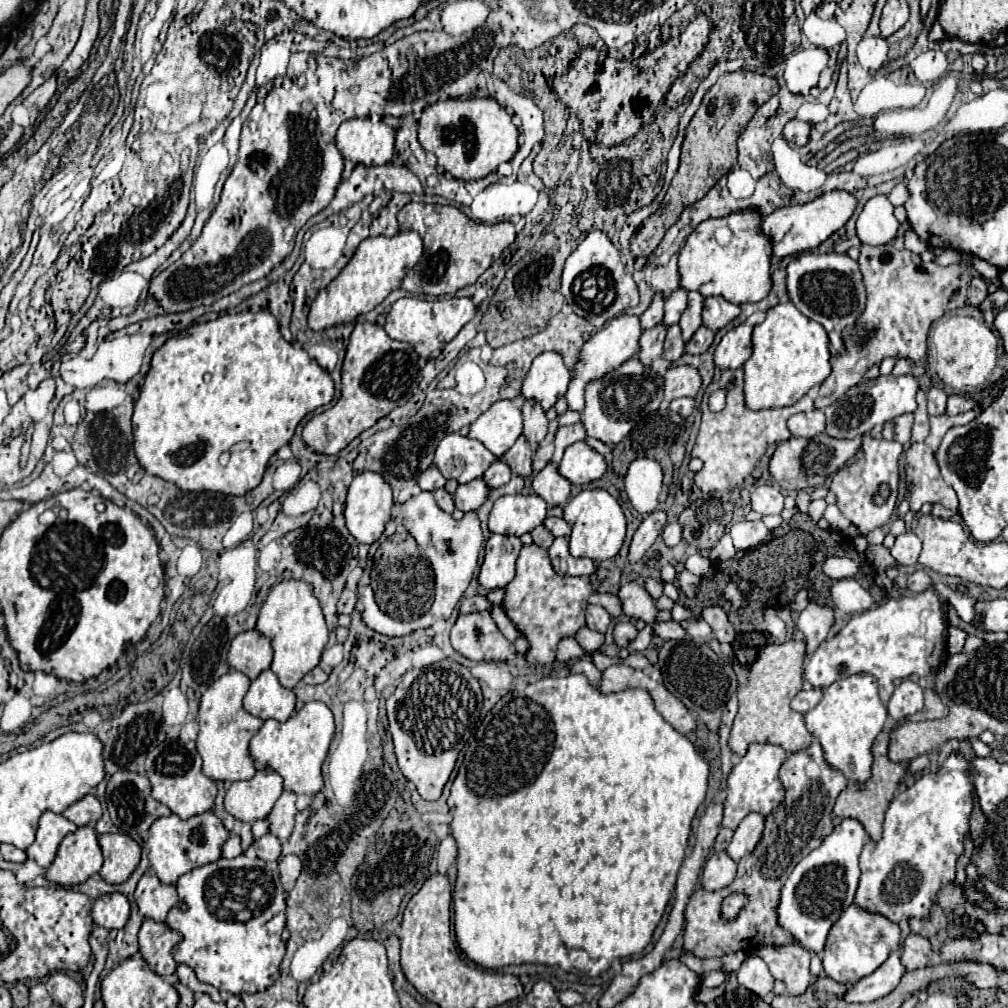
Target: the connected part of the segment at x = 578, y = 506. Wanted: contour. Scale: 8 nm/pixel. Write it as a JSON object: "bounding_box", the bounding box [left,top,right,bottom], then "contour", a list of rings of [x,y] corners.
{"bounding_box":[564,489,626,559],"contour":[[[584,489],[564,505],[564,521],[572,527],[570,553],[588,559],[612,559],[626,537],[626,517],[618,501],[606,489]]]}

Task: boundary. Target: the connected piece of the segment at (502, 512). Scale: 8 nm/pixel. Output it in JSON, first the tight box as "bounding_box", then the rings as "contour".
{"bounding_box":[488,495,546,535],"contour":[[[504,495],[500,497],[488,519],[488,527],[492,533],[502,535],[524,535],[530,533],[536,525],[540,525],[546,519],[546,503],[540,499],[540,495]]]}

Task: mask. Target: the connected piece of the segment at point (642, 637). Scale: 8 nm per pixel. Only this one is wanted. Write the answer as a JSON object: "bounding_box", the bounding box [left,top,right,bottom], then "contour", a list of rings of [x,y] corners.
{"bounding_box":[620,624,652,657],"contour":[[[647,624],[643,630],[641,630],[635,640],[633,640],[626,648],[620,651],[620,657],[628,657],[628,654],[636,651],[642,651],[646,649],[652,640],[652,627]]]}

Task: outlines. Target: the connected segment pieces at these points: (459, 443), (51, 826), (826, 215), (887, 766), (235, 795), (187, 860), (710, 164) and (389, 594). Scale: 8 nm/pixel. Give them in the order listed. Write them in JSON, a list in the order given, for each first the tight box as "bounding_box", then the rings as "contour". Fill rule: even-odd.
[{"bounding_box":[434,433,496,483],"contour":[[[450,433],[438,443],[434,465],[446,479],[468,483],[482,477],[494,459],[496,455],[492,455],[480,441],[460,433]]]},{"bounding_box":[26,811,76,869],"contour":[[[44,811],[40,817],[40,827],[36,831],[36,841],[26,849],[28,859],[36,861],[42,869],[48,869],[56,857],[60,841],[72,831],[76,831],[76,825],[64,819],[64,815]]]},{"bounding_box":[762,191,858,259],"contour":[[[828,191],[822,193],[820,197],[802,203],[802,205],[788,205],[776,209],[772,215],[764,217],[762,221],[762,231],[772,237],[774,245],[774,257],[782,259],[786,255],[794,255],[800,251],[810,251],[816,249],[822,241],[826,241],[832,233],[836,233],[844,223],[852,217],[854,209],[858,205],[858,199],[850,191]]]},{"bounding_box":[832,731,906,841],"contour":[[[882,731],[876,739],[874,739],[874,745],[872,745],[872,757],[874,757],[874,763],[872,763],[872,777],[868,779],[868,783],[848,783],[846,789],[838,795],[836,803],[834,803],[834,809],[832,809],[832,815],[834,817],[840,817],[840,819],[846,819],[846,817],[852,817],[852,819],[858,819],[866,833],[878,841],[880,835],[882,835],[882,821],[884,821],[884,813],[892,801],[892,795],[898,787],[898,783],[906,777],[906,763],[892,763],[888,759],[888,741],[890,741],[890,733]]]},{"bounding_box":[224,767,282,821],"contour":[[[270,767],[258,769],[252,779],[234,781],[224,797],[224,807],[240,821],[266,819],[282,793],[282,779]]]},{"bounding_box":[148,811,228,885],"contour":[[[204,811],[204,815],[194,815],[192,819],[180,819],[178,815],[160,817],[152,823],[148,835],[148,859],[152,871],[164,885],[174,885],[180,875],[216,861],[222,855],[222,845],[228,839],[228,831],[214,811]]]},{"bounding_box":[630,71,778,257],"contour":[[[734,71],[734,73],[722,75],[706,91],[700,109],[696,111],[696,115],[690,119],[686,127],[680,167],[666,191],[666,197],[660,209],[652,213],[630,239],[630,251],[636,257],[650,257],[658,247],[658,243],[662,241],[668,227],[680,219],[680,213],[684,211],[684,207],[690,207],[698,199],[702,199],[716,185],[716,181],[734,167],[736,155],[738,155],[736,153],[738,135],[746,129],[746,123],[752,119],[756,109],[776,93],[778,93],[776,79],[750,73],[750,71]]]},{"bounding_box":[358,491,484,637],"contour":[[[420,491],[416,497],[408,499],[402,504],[399,515],[389,522],[397,522],[396,527],[393,527],[393,523],[387,525],[378,539],[379,543],[394,534],[395,529],[402,525],[416,539],[420,549],[418,563],[412,569],[414,575],[410,575],[412,581],[371,579],[370,575],[363,575],[358,583],[358,599],[364,607],[362,621],[370,629],[388,637],[402,637],[410,635],[416,629],[432,627],[432,623],[438,619],[450,617],[452,609],[456,607],[456,603],[460,601],[460,597],[464,595],[474,577],[484,537],[480,529],[480,519],[474,511],[464,513],[462,519],[454,519],[452,513],[446,513],[436,505],[434,495],[430,491]],[[374,591],[376,591],[376,601],[374,601]]]}]

